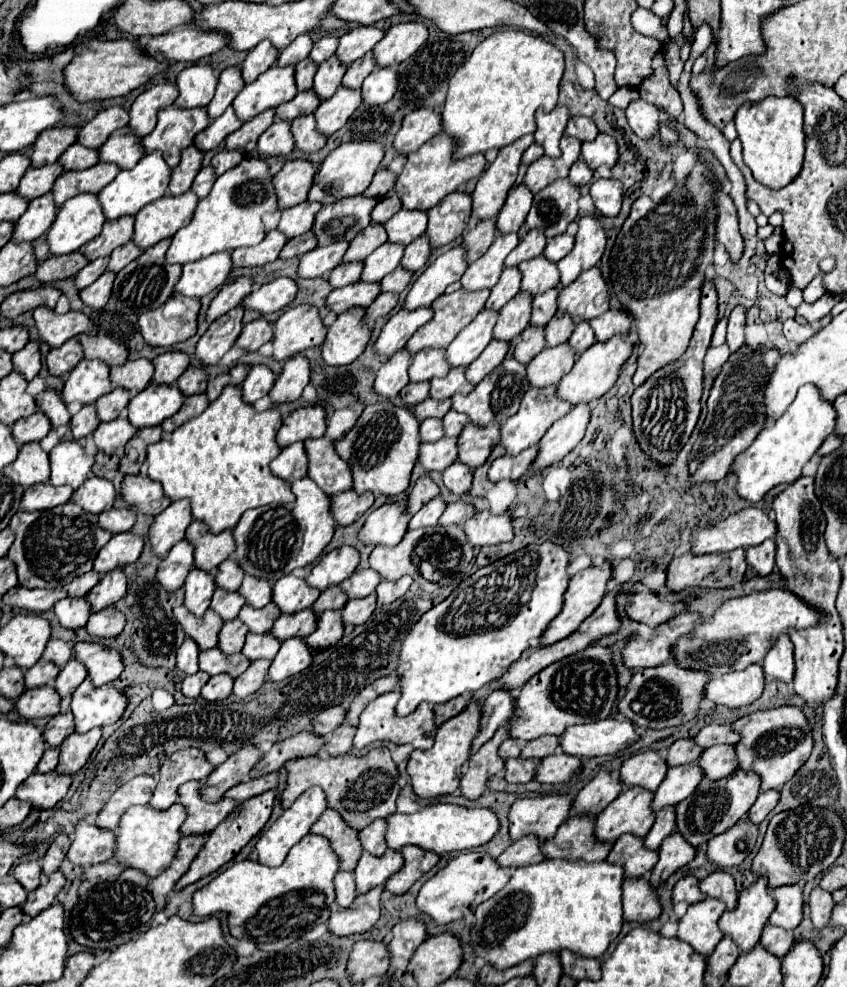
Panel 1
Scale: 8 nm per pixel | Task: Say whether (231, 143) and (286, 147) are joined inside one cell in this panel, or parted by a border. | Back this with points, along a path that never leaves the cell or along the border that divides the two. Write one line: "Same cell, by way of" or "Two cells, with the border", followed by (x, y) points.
Two cells, with the border (258, 154), (258, 140), (260, 139), (260, 136), (266, 130), (268, 130), (270, 126), (272, 126), (276, 118)

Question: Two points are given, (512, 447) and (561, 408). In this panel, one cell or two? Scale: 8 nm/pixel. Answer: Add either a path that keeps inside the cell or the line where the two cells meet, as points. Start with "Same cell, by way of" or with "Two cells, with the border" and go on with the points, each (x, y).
Same cell, by way of (549, 416)

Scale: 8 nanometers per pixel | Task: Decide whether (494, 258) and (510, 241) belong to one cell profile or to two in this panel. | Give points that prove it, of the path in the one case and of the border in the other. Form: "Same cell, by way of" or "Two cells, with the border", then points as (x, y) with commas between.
Same cell, by way of (502, 252)

